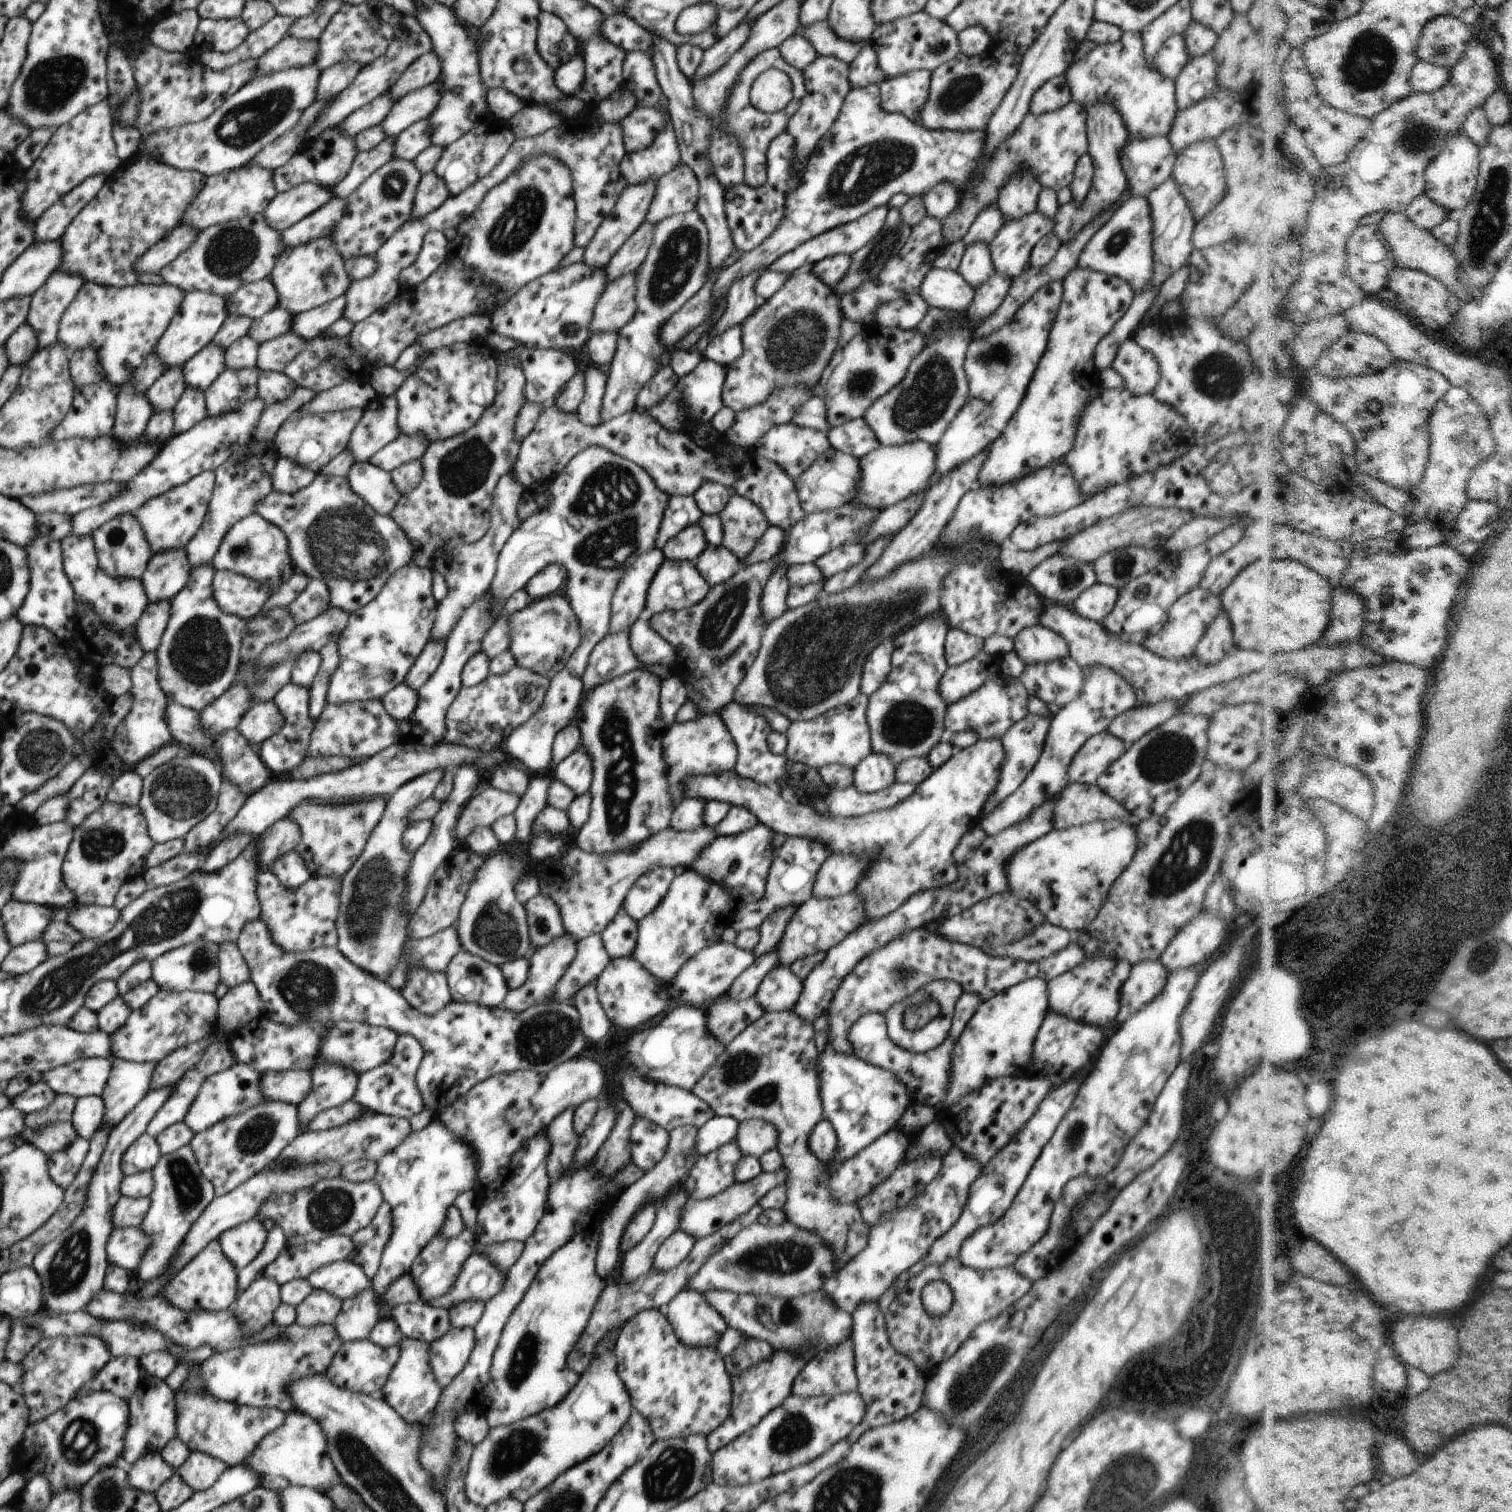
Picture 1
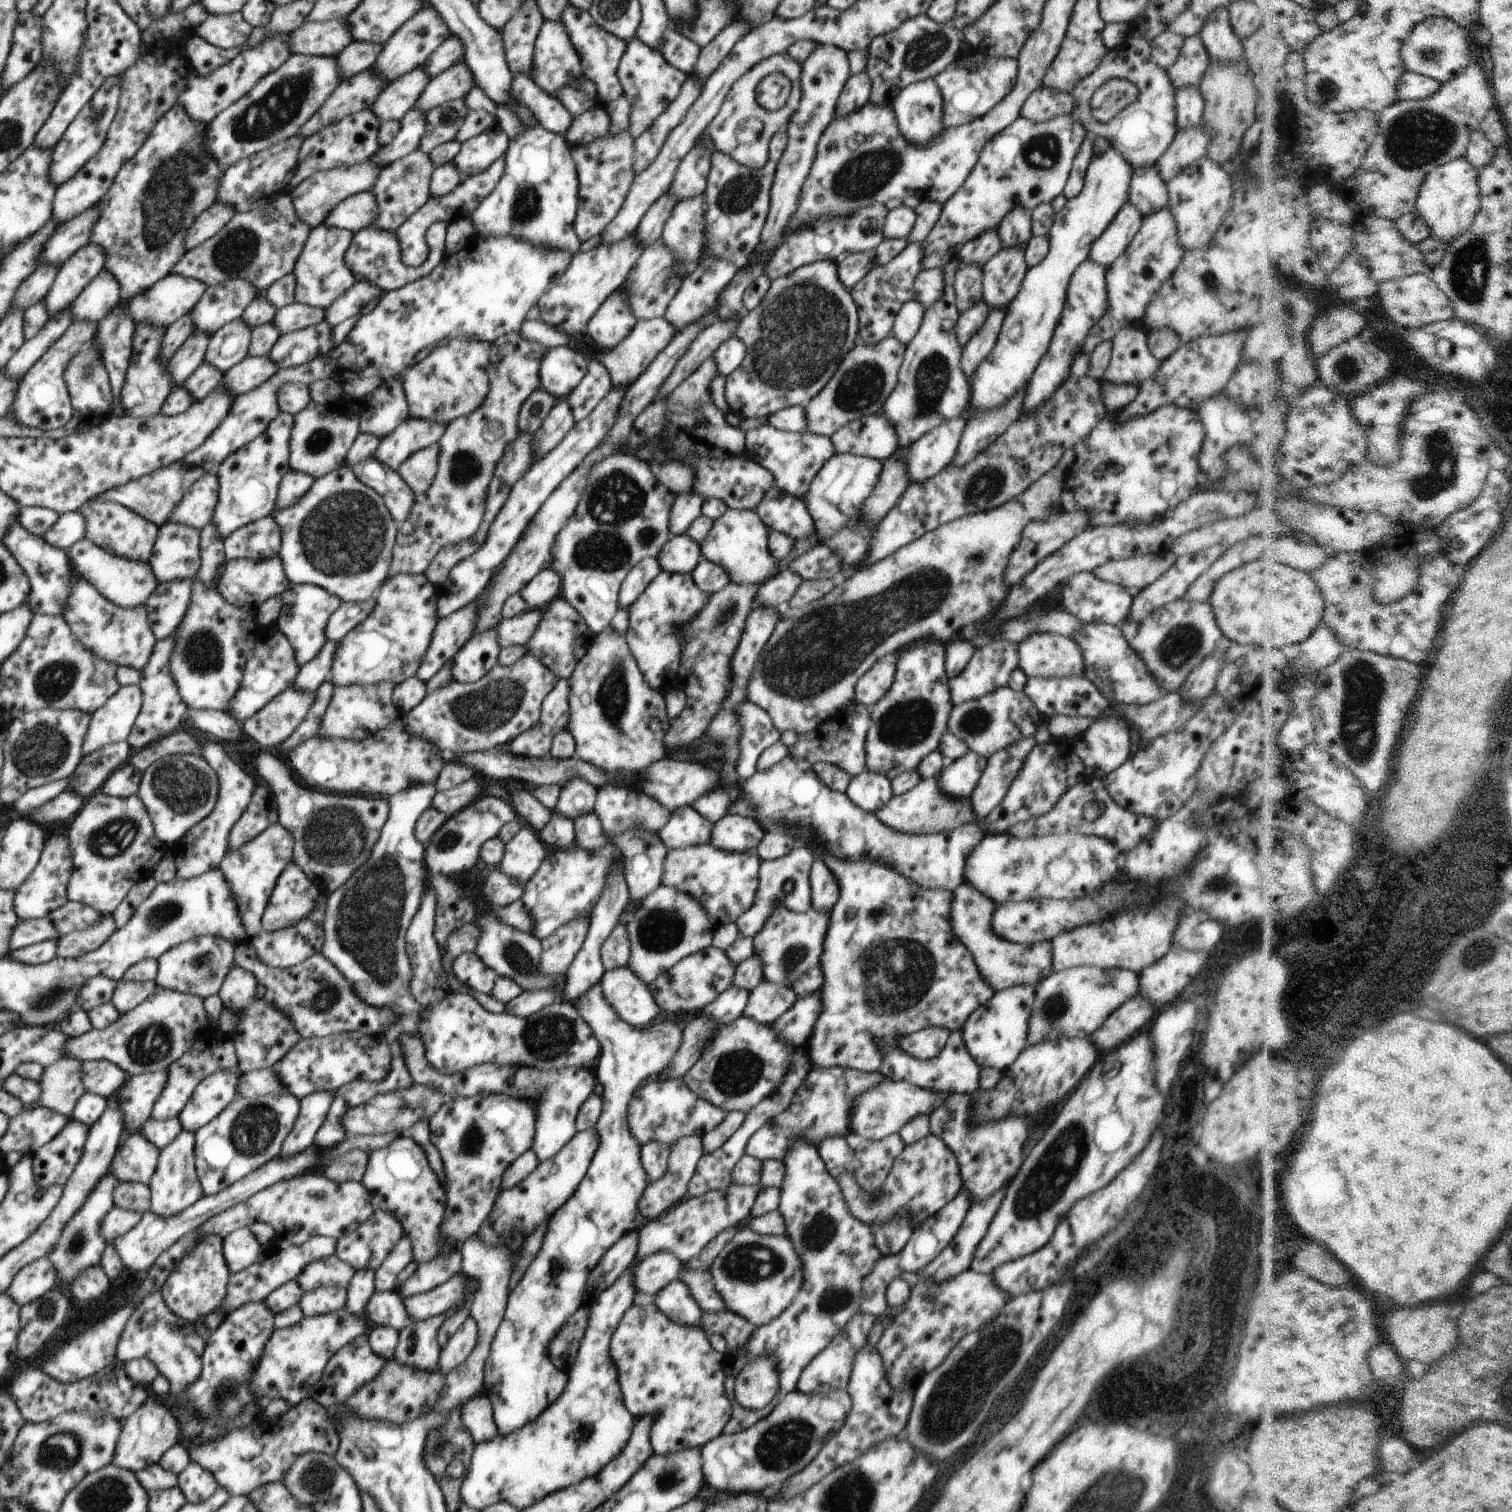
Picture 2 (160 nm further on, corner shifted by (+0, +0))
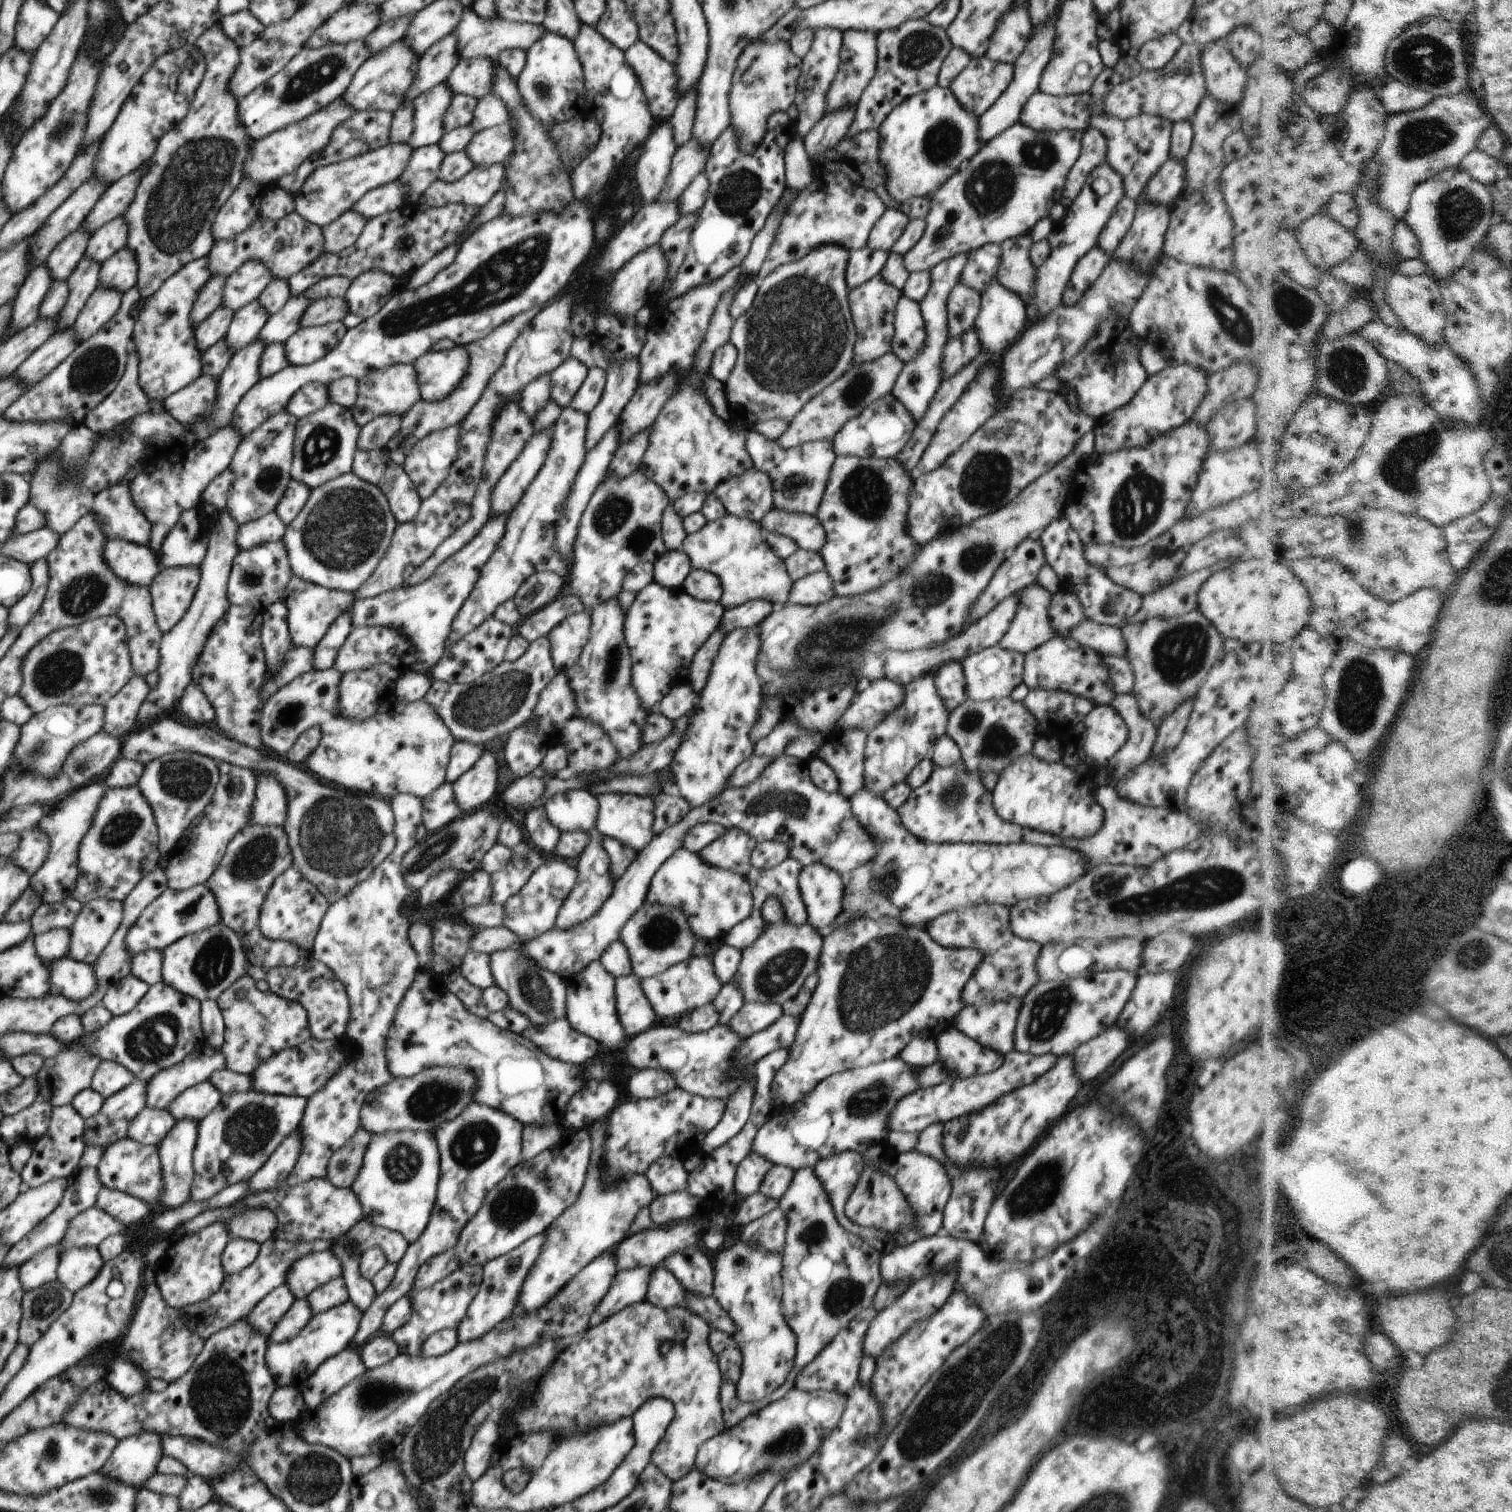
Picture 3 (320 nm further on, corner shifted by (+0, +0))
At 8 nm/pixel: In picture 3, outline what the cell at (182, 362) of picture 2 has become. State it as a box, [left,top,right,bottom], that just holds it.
[194,305,235,353]

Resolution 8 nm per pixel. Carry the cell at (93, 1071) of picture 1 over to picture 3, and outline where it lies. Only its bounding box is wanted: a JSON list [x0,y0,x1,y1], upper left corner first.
[91,1061,134,1099]

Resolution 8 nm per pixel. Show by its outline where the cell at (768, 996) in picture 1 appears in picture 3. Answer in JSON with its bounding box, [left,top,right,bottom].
[728,1002,784,1038]

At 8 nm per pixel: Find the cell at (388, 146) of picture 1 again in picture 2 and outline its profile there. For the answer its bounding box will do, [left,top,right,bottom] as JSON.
[370,109,427,168]

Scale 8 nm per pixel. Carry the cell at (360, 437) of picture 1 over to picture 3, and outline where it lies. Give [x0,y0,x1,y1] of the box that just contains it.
[351,364,420,428]

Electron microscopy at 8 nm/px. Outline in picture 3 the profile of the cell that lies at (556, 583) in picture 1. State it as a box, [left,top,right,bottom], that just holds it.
[514,571,565,617]

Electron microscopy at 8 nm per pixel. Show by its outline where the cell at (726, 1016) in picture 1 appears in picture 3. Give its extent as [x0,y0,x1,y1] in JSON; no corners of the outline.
[628,1068,677,1100]

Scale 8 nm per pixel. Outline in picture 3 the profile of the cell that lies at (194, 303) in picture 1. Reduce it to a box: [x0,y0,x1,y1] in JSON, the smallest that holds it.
[220,260,272,312]

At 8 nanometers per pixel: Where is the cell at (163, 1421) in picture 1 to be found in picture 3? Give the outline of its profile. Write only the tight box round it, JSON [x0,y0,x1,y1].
[99,1430,163,1489]

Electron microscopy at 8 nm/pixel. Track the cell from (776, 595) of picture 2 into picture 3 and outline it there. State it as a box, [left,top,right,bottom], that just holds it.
[719,598,775,635]

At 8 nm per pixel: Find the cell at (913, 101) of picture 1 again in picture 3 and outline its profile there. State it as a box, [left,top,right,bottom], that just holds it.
[878,85,983,203]

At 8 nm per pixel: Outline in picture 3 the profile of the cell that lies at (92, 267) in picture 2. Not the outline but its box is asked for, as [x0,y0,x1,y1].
[83,216,128,264]

